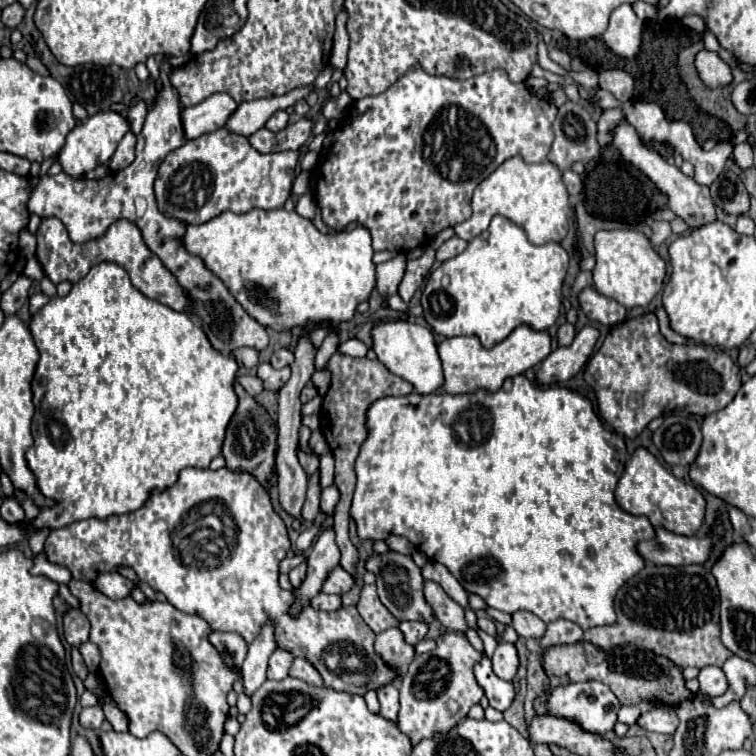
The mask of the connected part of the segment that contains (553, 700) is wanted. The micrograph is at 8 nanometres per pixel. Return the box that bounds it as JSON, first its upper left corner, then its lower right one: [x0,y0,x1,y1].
[543,681,619,733]

